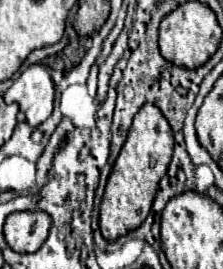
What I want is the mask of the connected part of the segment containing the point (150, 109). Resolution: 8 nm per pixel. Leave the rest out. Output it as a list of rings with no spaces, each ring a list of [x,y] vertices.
[[[144,103],[140,111],[134,115],[128,137],[120,149],[120,155],[112,167],[112,173],[104,189],[104,197],[100,203],[100,231],[104,239],[114,241],[116,237],[126,235],[128,231],[142,225],[142,221],[150,213],[154,195],[158,191],[158,181],[164,177],[170,165],[172,147],[174,135],[166,117],[156,105]]]

